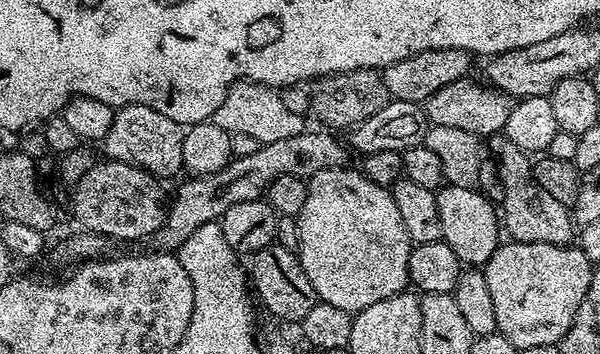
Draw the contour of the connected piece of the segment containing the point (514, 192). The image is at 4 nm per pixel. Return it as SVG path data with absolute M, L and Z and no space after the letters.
M502 134L490 137L489 152L499 166L499 177L503 183L501 224L506 235L508 232L511 235L508 237L512 241L537 242L553 246L571 244L574 236L575 239L577 236L577 225L573 219L572 209L566 204L557 202L557 198L552 198L539 185L532 157L517 146L513 146L513 142L509 142Z

